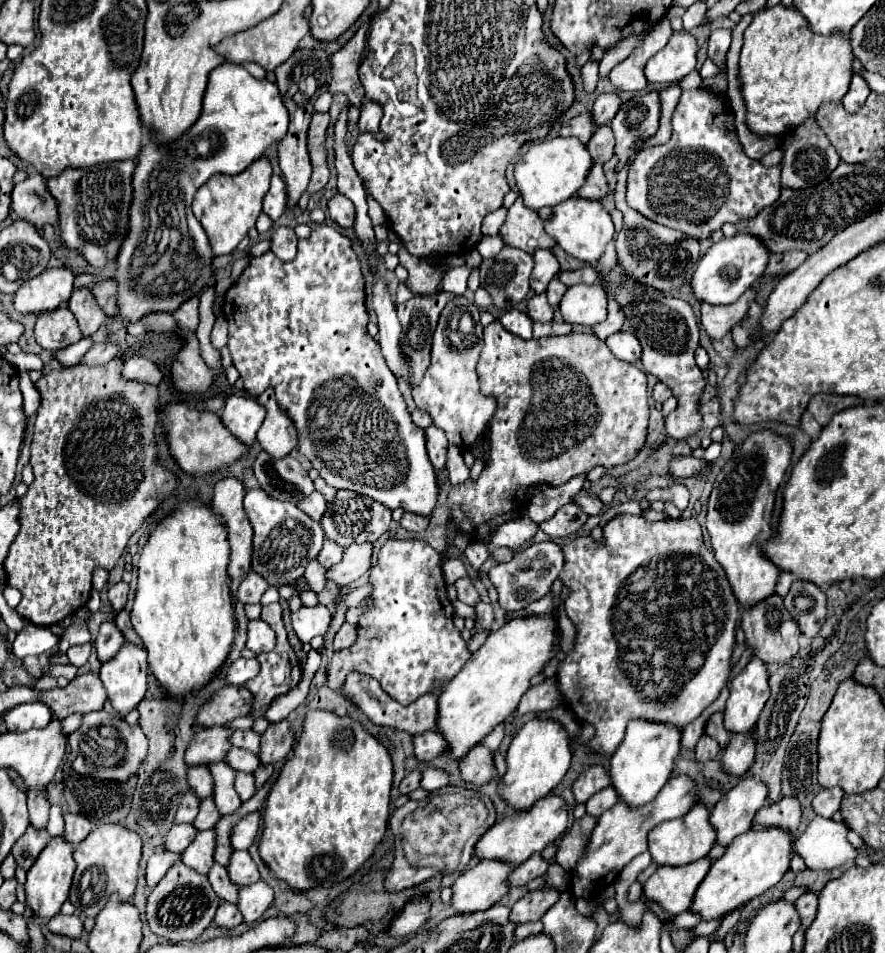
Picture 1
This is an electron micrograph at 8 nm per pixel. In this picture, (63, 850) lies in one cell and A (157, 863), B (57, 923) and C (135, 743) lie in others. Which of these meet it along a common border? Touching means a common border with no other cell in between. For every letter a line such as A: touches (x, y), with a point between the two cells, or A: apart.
A: apart
B: touches (52, 916)
C: apart

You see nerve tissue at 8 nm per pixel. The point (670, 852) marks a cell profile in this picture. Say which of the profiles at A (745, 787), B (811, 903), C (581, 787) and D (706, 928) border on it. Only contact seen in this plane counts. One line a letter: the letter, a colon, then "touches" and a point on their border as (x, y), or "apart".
A: touches (713, 826)
B: apart
C: apart
D: apart

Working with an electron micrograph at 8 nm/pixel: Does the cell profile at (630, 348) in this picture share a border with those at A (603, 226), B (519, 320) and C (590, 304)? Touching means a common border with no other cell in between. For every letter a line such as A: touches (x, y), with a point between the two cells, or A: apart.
A: apart
B: apart
C: apart

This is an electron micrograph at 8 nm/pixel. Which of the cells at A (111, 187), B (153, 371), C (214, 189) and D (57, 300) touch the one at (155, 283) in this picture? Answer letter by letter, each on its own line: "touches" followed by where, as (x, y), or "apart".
A: touches (129, 211)
B: apart
C: touches (197, 191)
D: apart

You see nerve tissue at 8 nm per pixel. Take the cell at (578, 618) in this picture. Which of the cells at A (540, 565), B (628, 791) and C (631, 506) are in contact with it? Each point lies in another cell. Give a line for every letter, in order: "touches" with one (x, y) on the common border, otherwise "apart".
A: touches (564, 561)
B: touches (645, 718)
C: touches (619, 514)

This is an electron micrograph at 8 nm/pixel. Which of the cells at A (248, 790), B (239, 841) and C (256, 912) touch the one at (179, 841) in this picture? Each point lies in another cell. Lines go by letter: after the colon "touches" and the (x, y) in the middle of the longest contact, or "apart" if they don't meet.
A: apart
B: apart
C: apart

